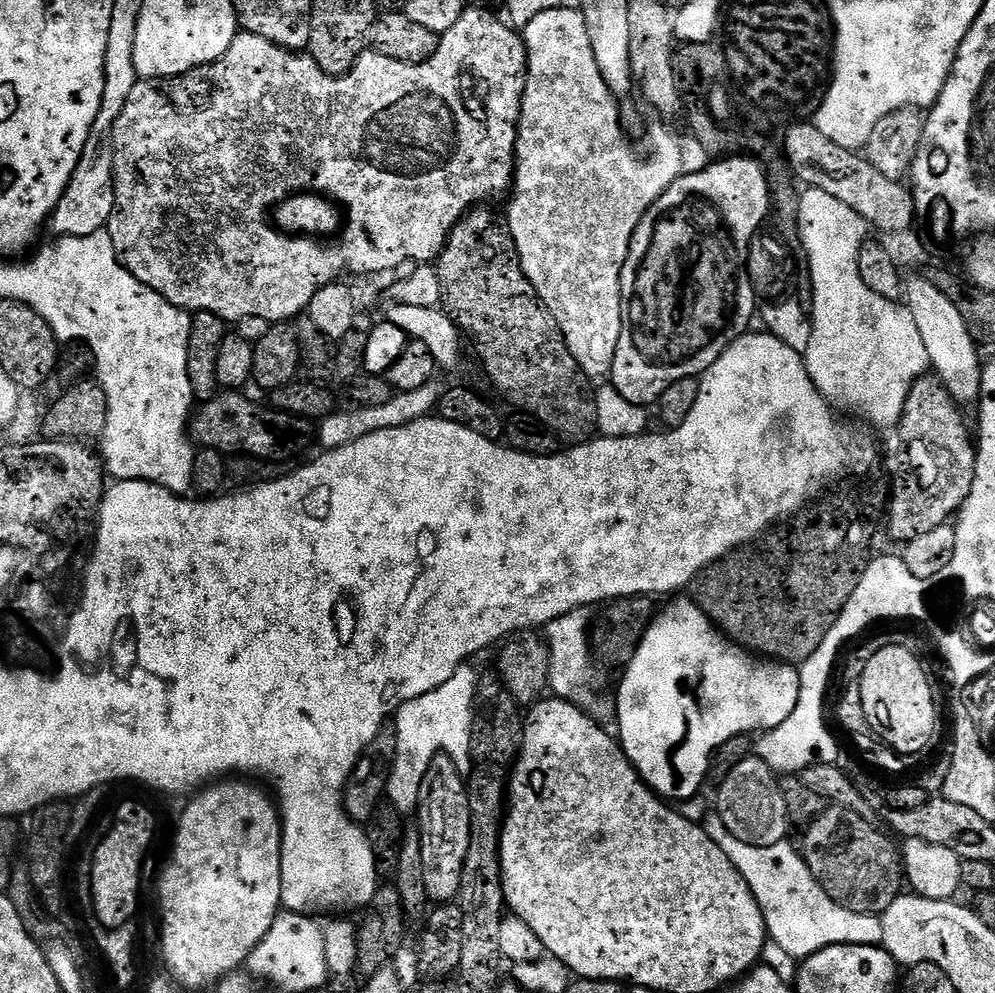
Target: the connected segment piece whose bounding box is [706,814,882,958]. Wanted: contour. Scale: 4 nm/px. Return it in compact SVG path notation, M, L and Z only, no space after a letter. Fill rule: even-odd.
M712 814L706 823L706 831L709 838L715 842L723 852L734 862L734 866L744 875L744 880L752 888L754 898L760 903L760 909L764 912L765 920L772 922L768 926L768 934L771 939L786 950L786 954L797 958L807 958L815 952L821 952L824 948L829 948L835 944L875 944L882 941L882 926L880 916L867 916L851 912L849 908L844 908L840 904L835 904L822 890L822 886L812 877L812 871L808 869L808 864L804 861L803 855L791 842L775 844L759 848L750 846L736 837L735 831L726 826L726 822L718 814ZM775 920L800 920L800 924L775 924Z

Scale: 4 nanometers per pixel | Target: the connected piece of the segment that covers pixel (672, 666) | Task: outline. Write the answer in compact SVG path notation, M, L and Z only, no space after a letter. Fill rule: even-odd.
M695 599L676 600L659 609L634 658L623 669L618 706L614 709L616 724L620 727L618 743L640 773L641 780L657 797L668 802L688 800L699 794L708 776L712 755L727 740L743 732L760 734L777 728L788 715L794 714L799 677L797 665L771 658L757 659L751 651L728 639L696 605Z

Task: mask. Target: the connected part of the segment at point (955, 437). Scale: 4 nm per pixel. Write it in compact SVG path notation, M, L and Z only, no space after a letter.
M925 374L908 395L898 425L904 439L904 481L892 500L892 536L899 542L913 540L957 515L974 483L977 441L956 402L935 375Z

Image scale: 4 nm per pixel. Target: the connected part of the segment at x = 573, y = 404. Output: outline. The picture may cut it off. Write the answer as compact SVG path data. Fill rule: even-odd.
M477 206L472 208L471 211L465 212L464 217L452 228L452 233L449 234L447 242L444 243L444 248L440 251L434 267L438 274L438 282L442 286L442 298L440 299L440 303L443 311L451 316L456 327L460 329L461 333L463 333L467 339L468 336L472 339L472 344L476 347L476 356L480 359L480 364L484 367L484 372L488 375L489 382L516 407L516 410L531 416L534 420L540 420L546 427L551 428L552 431L557 434L563 434L565 437L567 437L566 435L572 436L571 443L573 445L586 444L589 440L593 439L598 432L596 427L596 423L598 422L598 410L596 409L594 388L588 385L591 384L590 377L578 366L574 354L570 354L570 350L566 346L564 335L558 326L558 322L554 318L554 314L550 314L550 310L542 302L542 298L536 293L532 283L526 278L526 274L522 270L520 259L516 253L514 238L512 237L512 231L508 225L505 213L503 211L495 212L492 206Z

